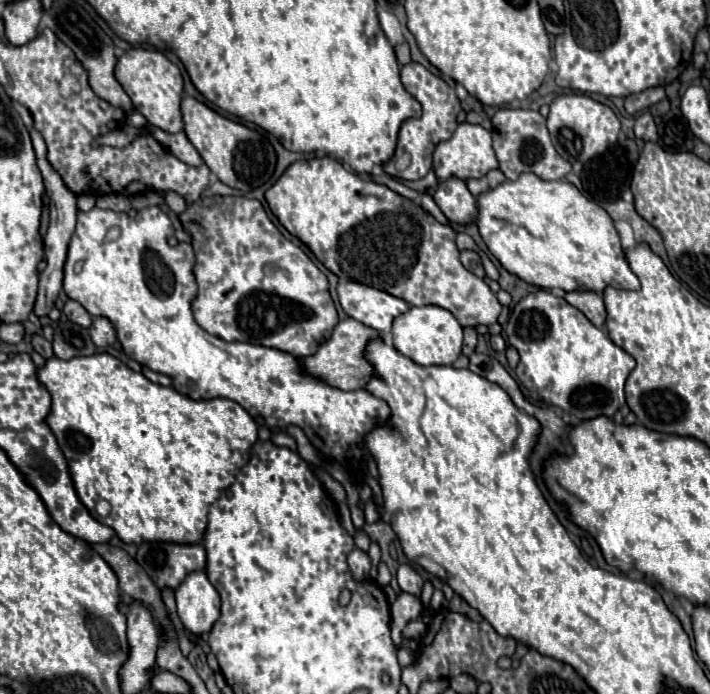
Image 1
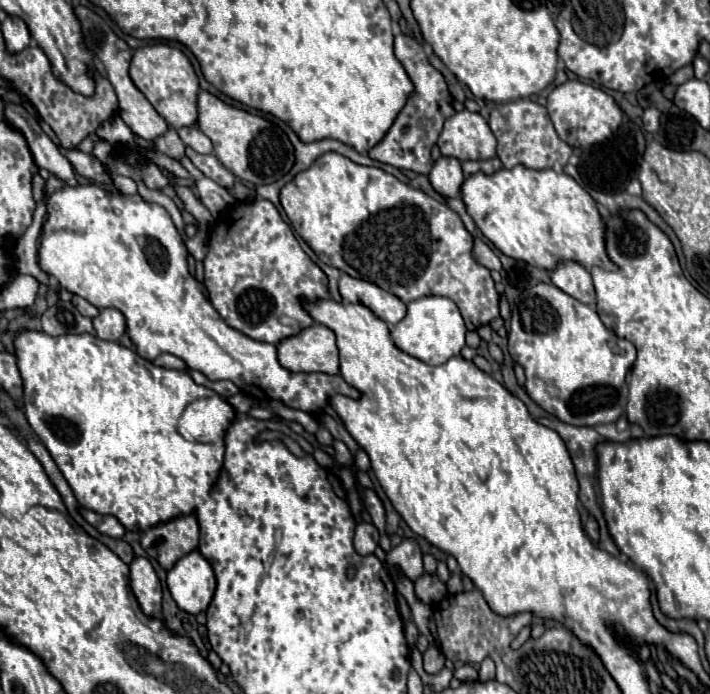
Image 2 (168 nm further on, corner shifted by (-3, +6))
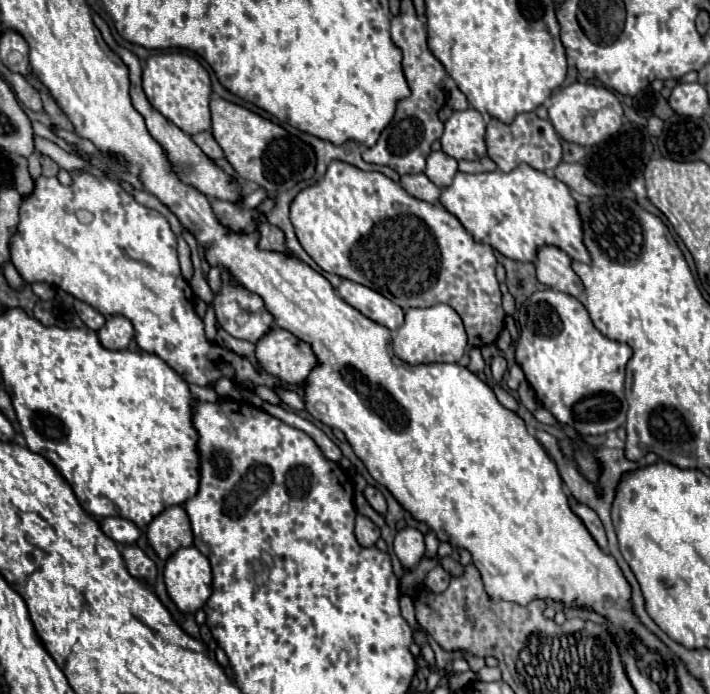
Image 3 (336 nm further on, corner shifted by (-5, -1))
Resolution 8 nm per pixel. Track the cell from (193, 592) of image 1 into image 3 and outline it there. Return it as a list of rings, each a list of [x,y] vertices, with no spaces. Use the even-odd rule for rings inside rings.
[[[179,548],[165,564],[165,586],[183,612],[197,612],[211,596],[211,566],[195,548]]]

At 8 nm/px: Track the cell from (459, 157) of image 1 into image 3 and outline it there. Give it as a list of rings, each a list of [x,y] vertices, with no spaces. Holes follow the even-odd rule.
[[[475,108],[453,112],[441,136],[443,152],[455,160],[479,160],[487,154],[485,122]]]

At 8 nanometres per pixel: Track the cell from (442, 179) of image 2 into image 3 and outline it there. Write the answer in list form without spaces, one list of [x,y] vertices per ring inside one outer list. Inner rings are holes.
[[[443,150],[431,152],[427,156],[425,174],[437,188],[445,188],[445,186],[449,186],[453,182],[453,176],[457,174],[457,160],[443,154]]]

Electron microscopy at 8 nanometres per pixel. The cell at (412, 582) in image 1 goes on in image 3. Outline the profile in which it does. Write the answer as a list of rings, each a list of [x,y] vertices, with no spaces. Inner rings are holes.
[[[403,528],[395,534],[395,554],[401,560],[405,570],[411,570],[419,564],[425,554],[423,534],[417,528]]]

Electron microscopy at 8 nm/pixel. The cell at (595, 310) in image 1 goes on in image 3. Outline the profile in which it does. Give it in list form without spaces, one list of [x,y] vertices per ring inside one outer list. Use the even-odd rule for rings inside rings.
[[[541,246],[537,250],[535,268],[537,268],[537,280],[541,284],[571,296],[583,294],[583,284],[571,268],[571,258],[557,246]]]

